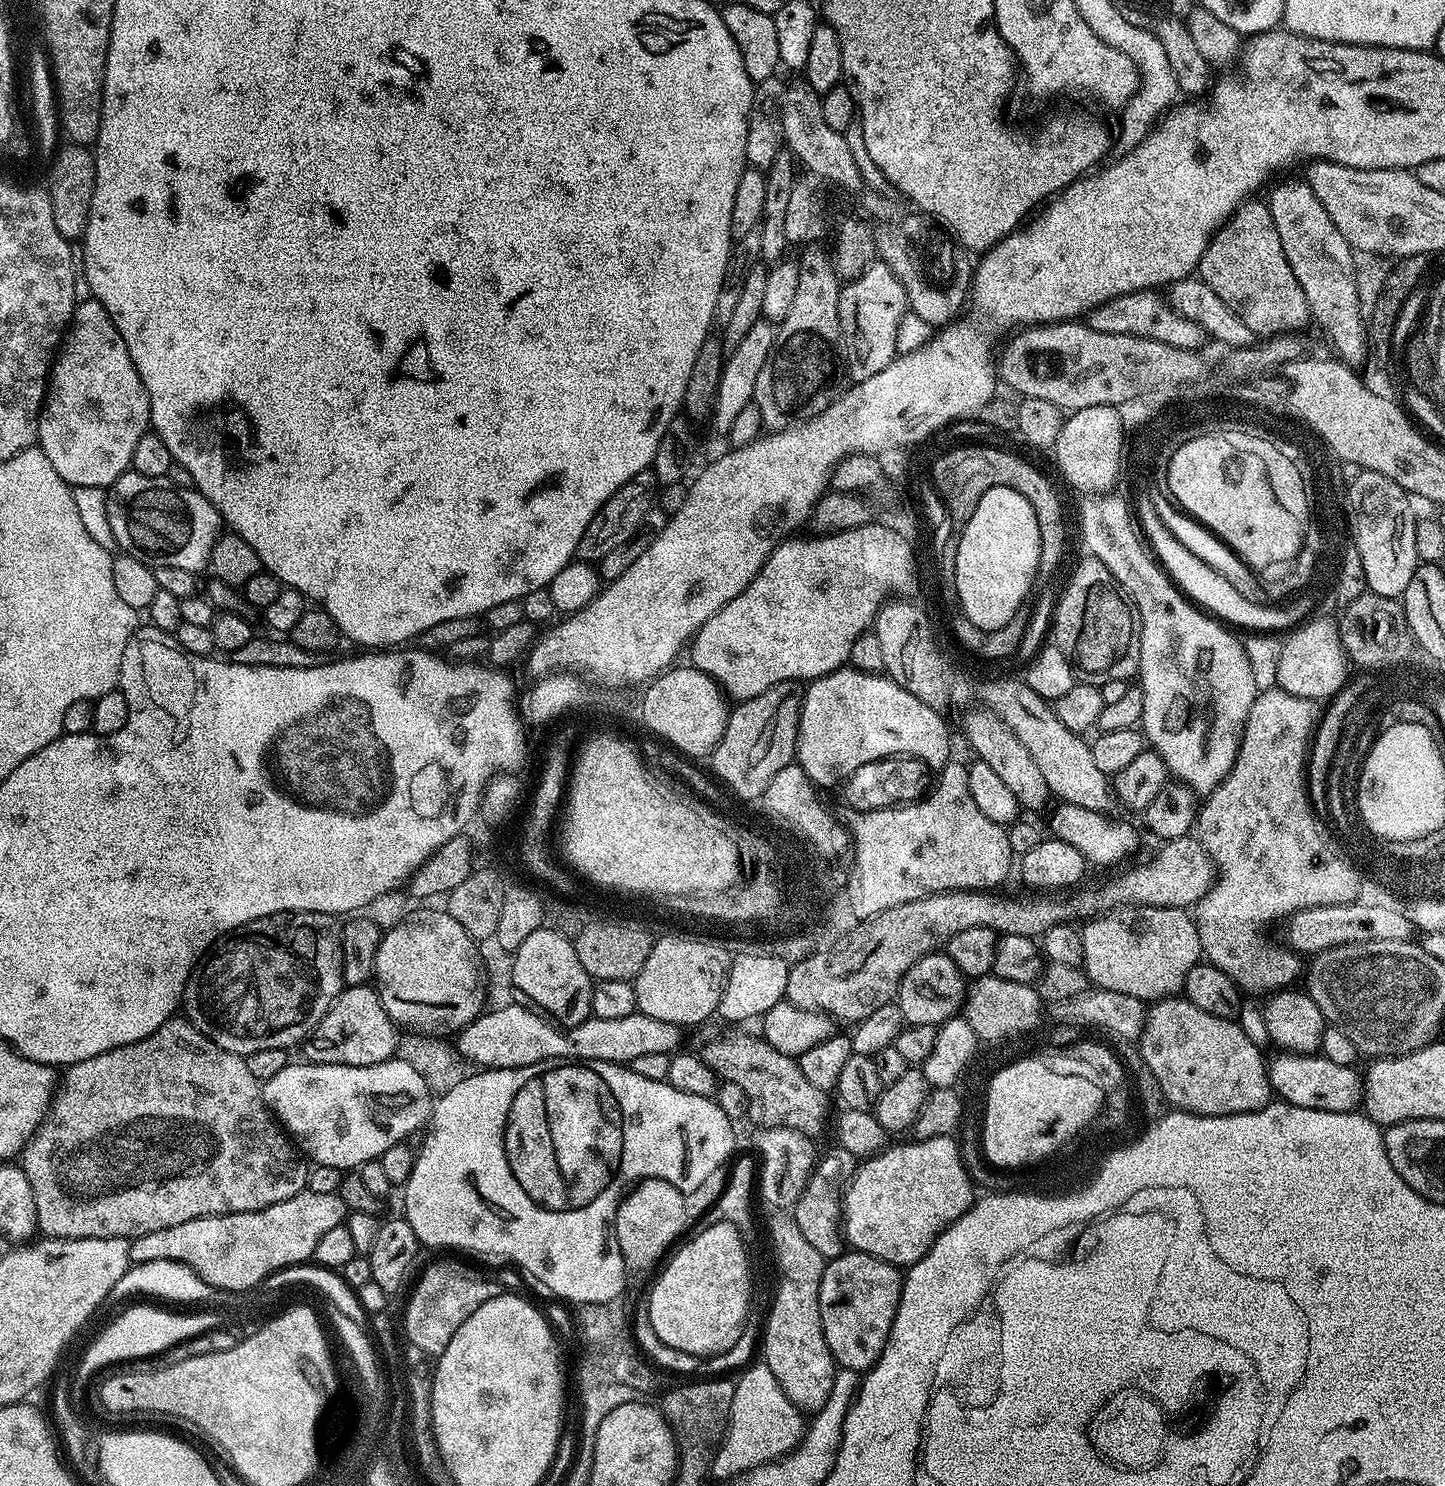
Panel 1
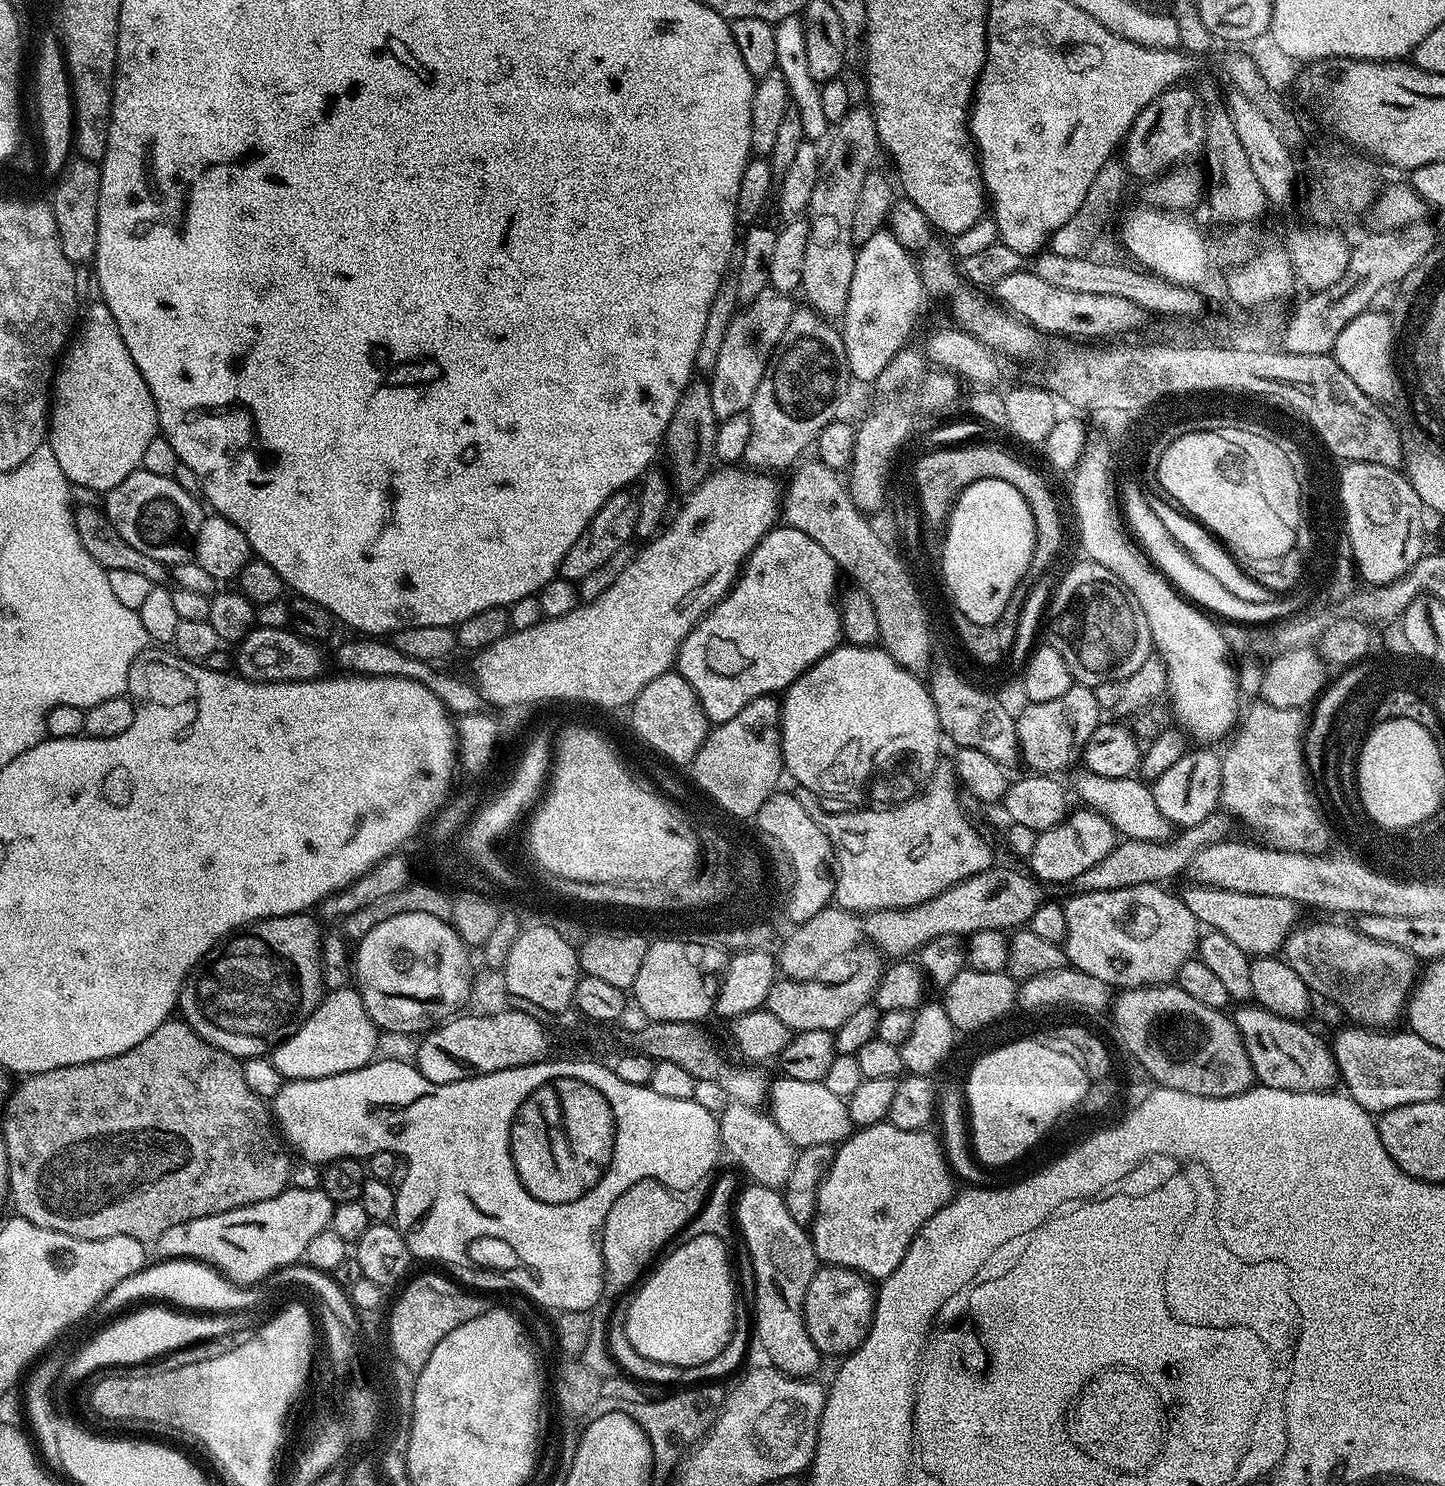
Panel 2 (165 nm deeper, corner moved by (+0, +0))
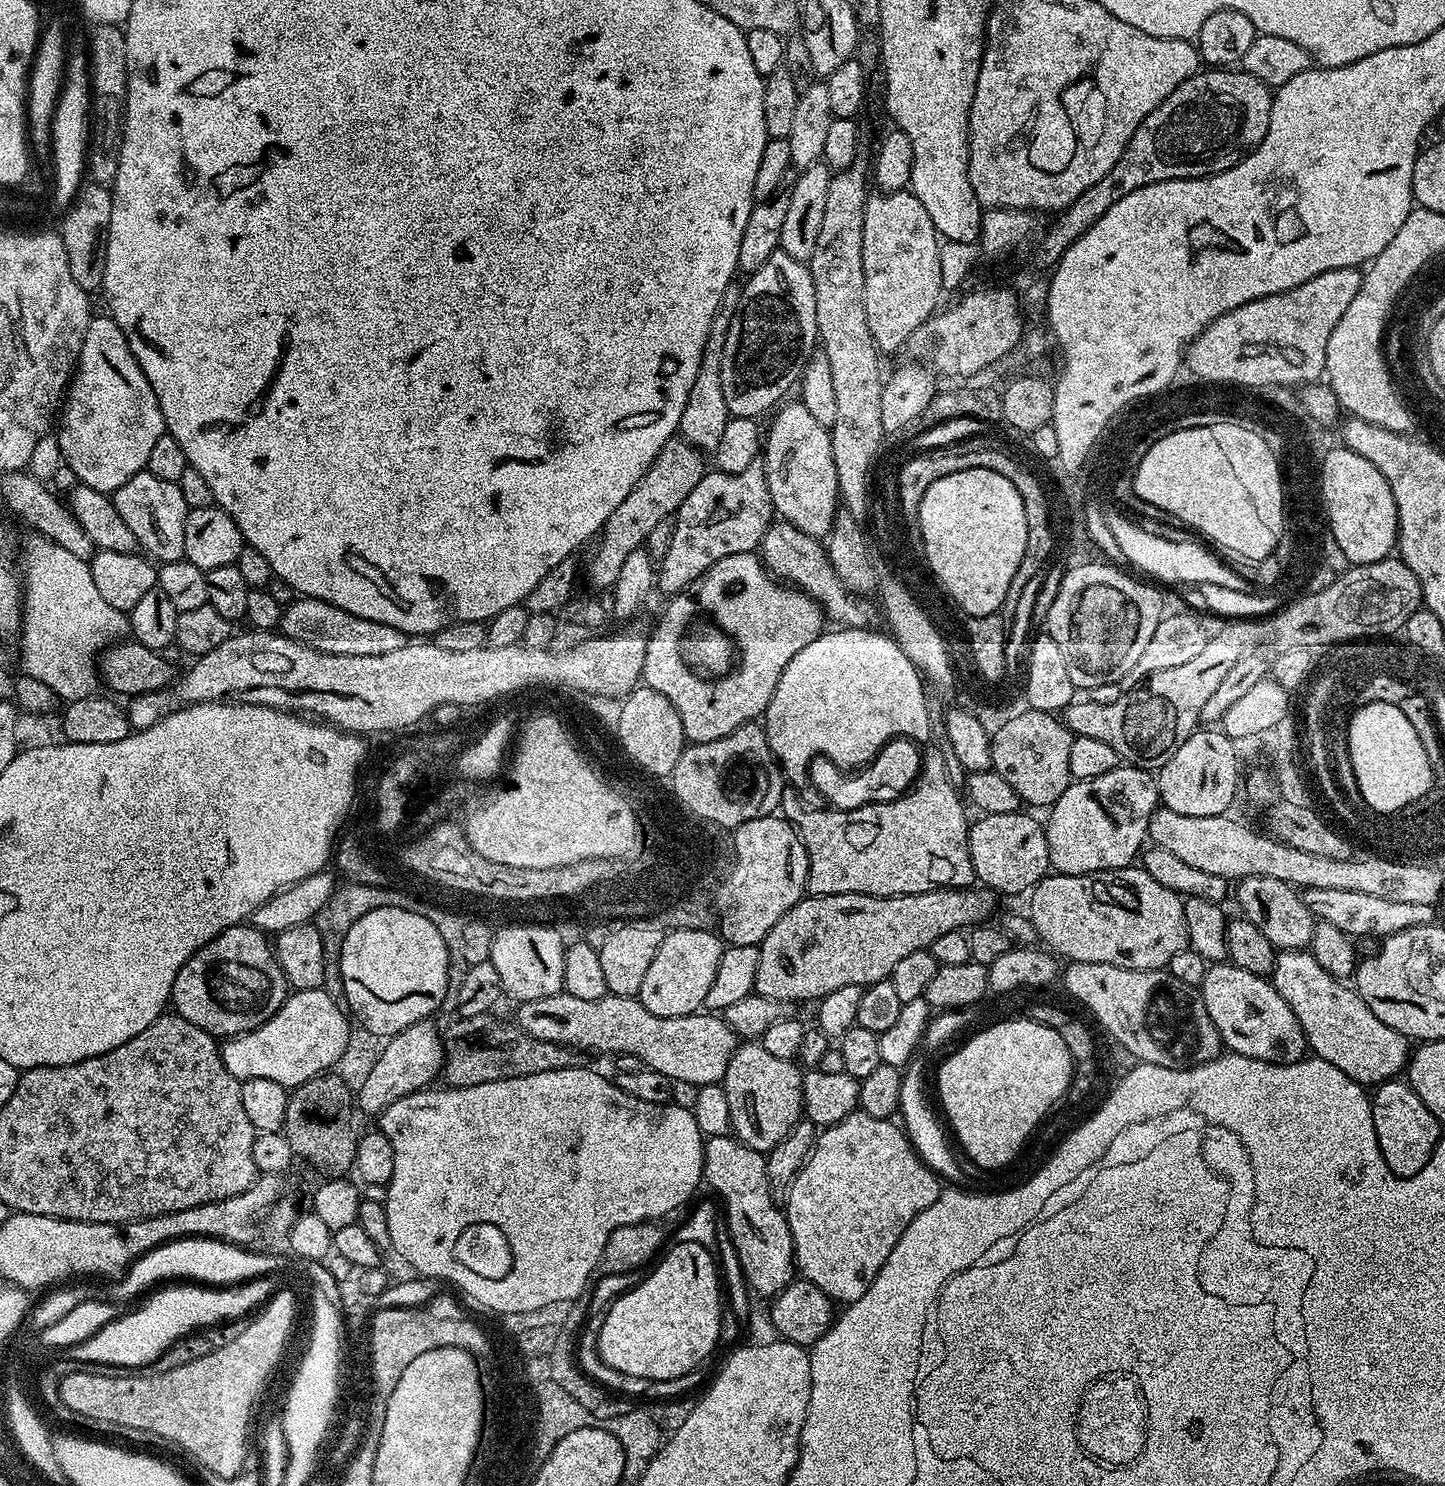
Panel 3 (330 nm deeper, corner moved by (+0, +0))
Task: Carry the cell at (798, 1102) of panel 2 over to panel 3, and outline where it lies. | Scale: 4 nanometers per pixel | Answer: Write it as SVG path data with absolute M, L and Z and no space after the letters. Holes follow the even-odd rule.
M741 1043L732 1055L722 1083L726 1090L726 1103L730 1105L731 1131L737 1140L754 1150L768 1153L774 1146L778 1146L778 1142L782 1142L782 1138L786 1138L786 1134L790 1134L793 1126L804 1116L804 1078L801 1069L793 1061L769 1054L763 1043Z

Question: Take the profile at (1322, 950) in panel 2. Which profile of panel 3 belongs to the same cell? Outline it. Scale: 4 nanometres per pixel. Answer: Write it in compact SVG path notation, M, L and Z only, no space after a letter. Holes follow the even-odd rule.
M1247 876L1235 885L1234 900L1235 896L1244 911L1241 912L1243 919L1254 922L1254 926L1258 926L1258 930L1270 938L1277 950L1304 950L1311 945L1317 921L1306 906L1303 895L1291 884L1278 878Z

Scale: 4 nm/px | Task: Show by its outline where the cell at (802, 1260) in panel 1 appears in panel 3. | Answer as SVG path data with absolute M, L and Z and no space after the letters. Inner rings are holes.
M732 1134L707 1137L704 1141L704 1180L717 1192L715 1195L719 1197L722 1204L722 1199L724 1199L726 1236L730 1241L731 1251L732 1248L736 1251L736 1260L740 1263L740 1268L744 1271L749 1286L760 1296L775 1298L786 1285L792 1283L797 1275L796 1254L785 1209L777 1204L768 1185L765 1153L746 1146Z

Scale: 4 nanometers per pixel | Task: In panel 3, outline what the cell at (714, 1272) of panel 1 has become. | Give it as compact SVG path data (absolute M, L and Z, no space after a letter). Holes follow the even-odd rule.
M683 1242L683 1247L676 1248L672 1256L664 1252L659 1260L660 1265L641 1284L639 1281L623 1296L613 1300L598 1338L598 1350L610 1367L634 1378L646 1378L649 1382L678 1378L701 1367L722 1337L720 1276L716 1273L717 1261L712 1253L702 1245Z

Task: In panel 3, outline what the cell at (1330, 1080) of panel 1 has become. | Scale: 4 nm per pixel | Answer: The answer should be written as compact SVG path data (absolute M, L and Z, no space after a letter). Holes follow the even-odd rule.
M1231 962L1213 963L1198 991L1206 1002L1206 1014L1210 1022L1214 1022L1228 1052L1271 1064L1293 1064L1305 1059L1308 1040L1294 1010L1290 1010L1286 998L1278 994L1271 979L1250 974L1250 970Z

